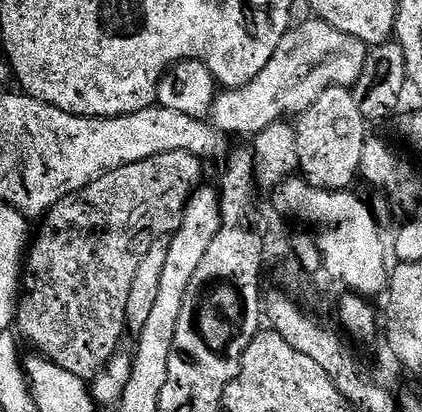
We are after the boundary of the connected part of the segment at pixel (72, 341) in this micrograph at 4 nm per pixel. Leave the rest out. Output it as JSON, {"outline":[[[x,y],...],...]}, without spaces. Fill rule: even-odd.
{"outline":[[[170,152],[169,154],[157,154],[153,158],[145,158],[145,162],[133,162],[121,166],[112,172],[106,172],[104,176],[98,176],[89,186],[85,186],[79,192],[69,194],[64,200],[58,200],[51,211],[42,217],[43,225],[39,228],[39,237],[34,237],[29,251],[25,256],[25,267],[21,277],[21,295],[17,305],[17,332],[24,341],[32,344],[34,351],[47,360],[52,360],[61,370],[69,370],[77,378],[91,382],[99,372],[114,358],[115,353],[120,351],[119,344],[127,332],[127,317],[129,315],[129,289],[133,287],[133,278],[137,278],[137,270],[141,262],[149,254],[151,245],[170,237],[179,229],[185,214],[185,206],[189,198],[195,193],[196,188],[204,183],[203,168],[204,161],[193,154],[184,152]]]}

